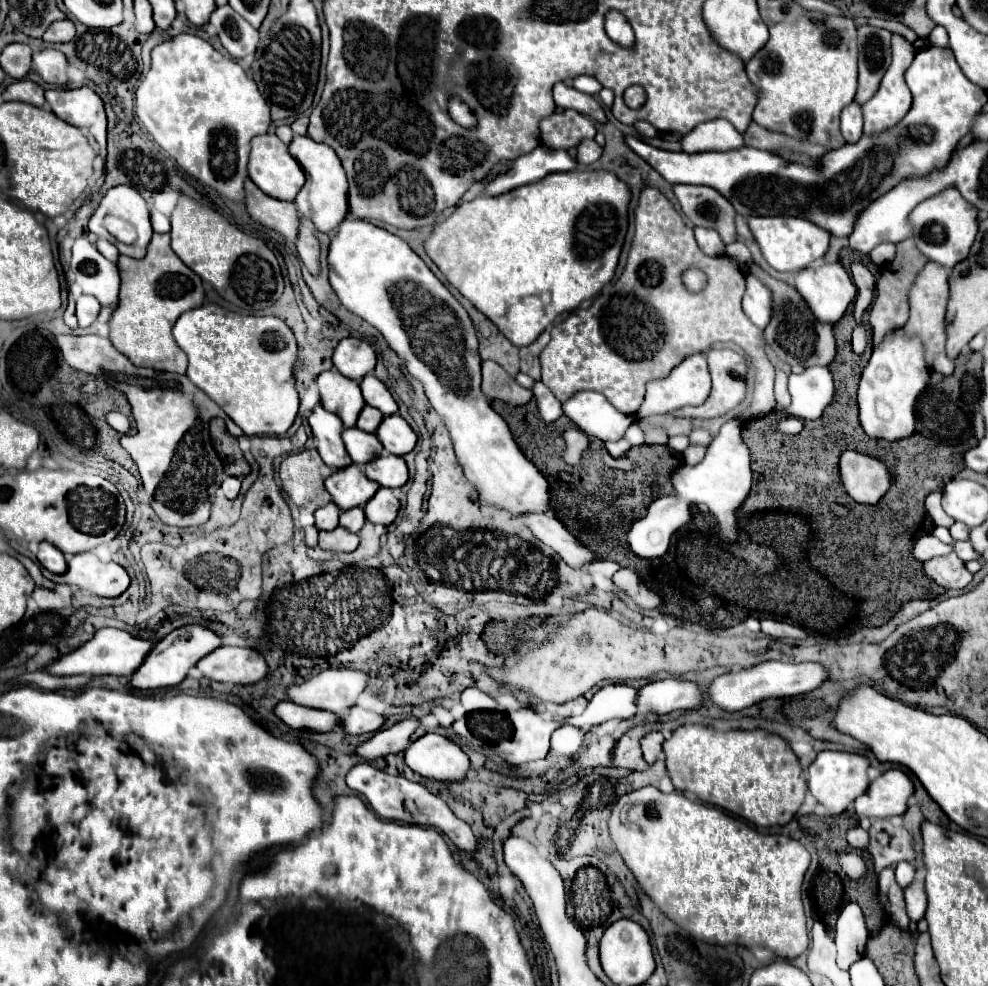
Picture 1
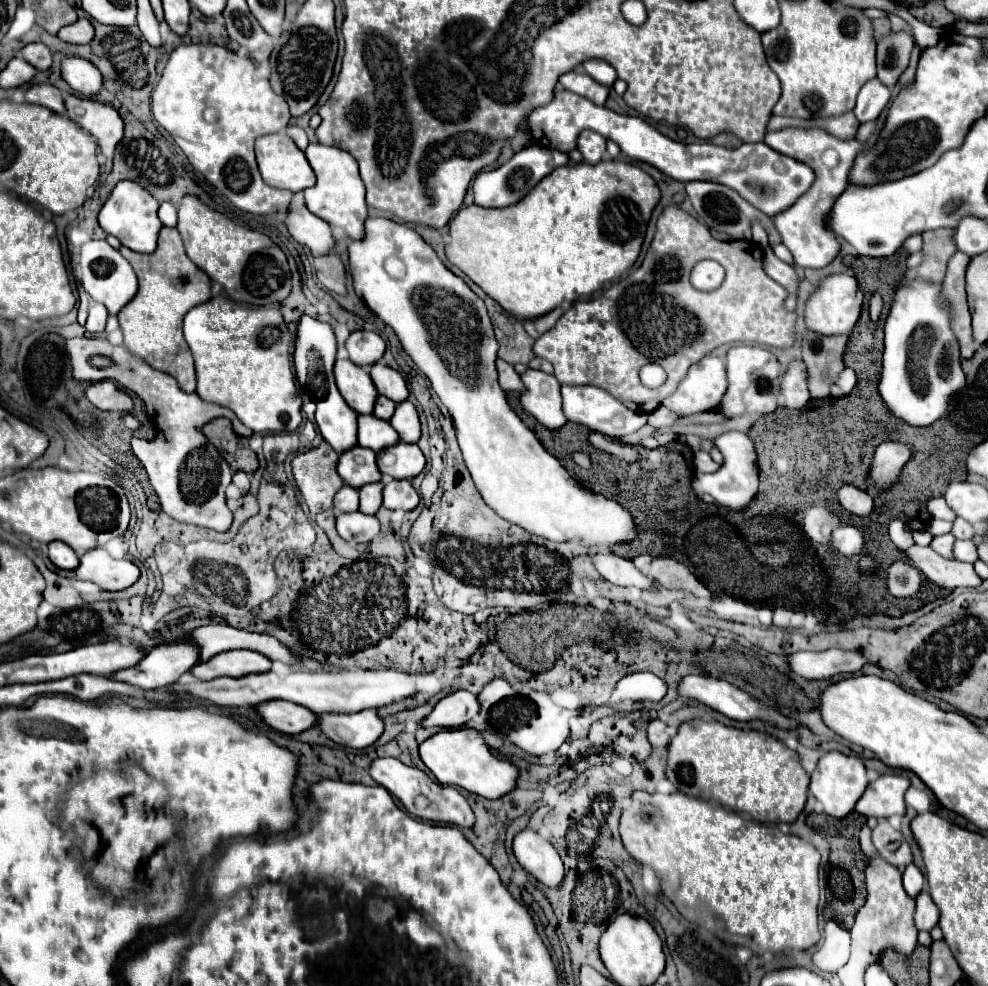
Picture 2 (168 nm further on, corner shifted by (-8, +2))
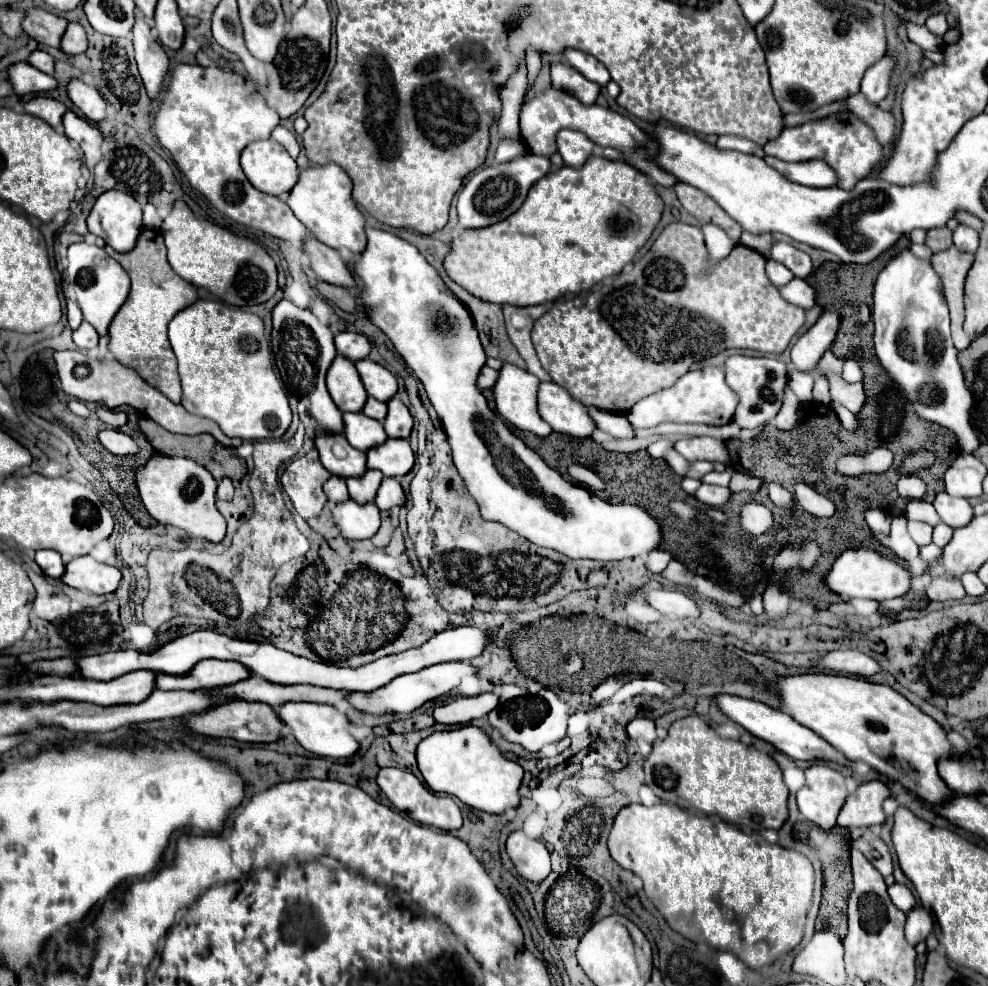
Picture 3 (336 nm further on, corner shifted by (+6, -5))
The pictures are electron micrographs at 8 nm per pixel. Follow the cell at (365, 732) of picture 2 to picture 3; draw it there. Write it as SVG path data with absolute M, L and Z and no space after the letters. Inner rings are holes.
M286 702L276 710L278 718L292 730L294 738L312 754L322 758L348 758L356 754L358 742L348 732L348 718L346 714L338 712L330 704L312 704L312 702Z

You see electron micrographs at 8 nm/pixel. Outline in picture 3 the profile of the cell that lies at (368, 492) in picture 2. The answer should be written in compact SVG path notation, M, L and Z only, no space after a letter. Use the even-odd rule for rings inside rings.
M368 470L368 472L364 472L364 474L358 476L358 478L346 480L346 482L348 482L350 498L354 498L354 500L360 502L360 504L374 502L374 496L376 496L376 490L378 490L382 478L384 478L382 472L378 472L378 470Z

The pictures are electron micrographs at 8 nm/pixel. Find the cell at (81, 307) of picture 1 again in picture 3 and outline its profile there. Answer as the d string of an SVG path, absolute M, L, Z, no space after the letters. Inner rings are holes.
M82 322L82 326L74 332L74 342L80 350L96 348L98 346L98 334L96 334L94 326L88 324L88 322Z

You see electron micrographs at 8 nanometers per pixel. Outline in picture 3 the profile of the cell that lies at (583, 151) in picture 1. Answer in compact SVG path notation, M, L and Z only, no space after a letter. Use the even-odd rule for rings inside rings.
M560 130L556 136L556 144L564 164L574 168L580 168L596 152L596 144L578 130Z

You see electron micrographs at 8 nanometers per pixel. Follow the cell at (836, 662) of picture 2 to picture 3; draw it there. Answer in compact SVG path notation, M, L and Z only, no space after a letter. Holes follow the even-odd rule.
M836 650L836 652L828 652L820 664L820 668L826 668L830 672L838 672L838 674L848 674L848 676L874 676L878 672L882 672L882 666L878 662L874 662L872 656L860 652L860 650Z

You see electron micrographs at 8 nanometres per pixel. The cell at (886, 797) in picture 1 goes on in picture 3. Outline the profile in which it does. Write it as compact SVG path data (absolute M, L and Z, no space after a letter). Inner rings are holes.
M880 780L864 782L846 798L846 804L840 810L838 826L854 828L854 826L874 826L884 824L886 816L882 812L882 802L890 796L888 788Z

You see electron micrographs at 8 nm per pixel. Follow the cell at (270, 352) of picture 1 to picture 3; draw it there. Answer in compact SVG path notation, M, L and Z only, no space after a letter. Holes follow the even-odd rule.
M196 300L192 306L180 310L168 328L172 350L178 358L178 372L182 382L182 406L196 416L214 420L222 432L230 438L242 440L274 440L280 438L292 420L288 396L282 388L282 380L274 372L272 354L264 336L264 322L260 316L224 304L220 300Z

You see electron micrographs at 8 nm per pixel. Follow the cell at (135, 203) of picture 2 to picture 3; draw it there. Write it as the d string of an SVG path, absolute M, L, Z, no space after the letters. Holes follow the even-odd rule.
M118 190L104 192L88 216L88 230L118 252L134 248L140 228L142 206L130 194Z

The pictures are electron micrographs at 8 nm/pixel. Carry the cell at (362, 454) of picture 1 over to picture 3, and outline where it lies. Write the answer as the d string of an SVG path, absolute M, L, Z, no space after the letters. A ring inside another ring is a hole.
M362 412L344 414L344 436L354 448L362 452L366 452L372 446L380 446L388 438L382 424L374 418L368 418Z

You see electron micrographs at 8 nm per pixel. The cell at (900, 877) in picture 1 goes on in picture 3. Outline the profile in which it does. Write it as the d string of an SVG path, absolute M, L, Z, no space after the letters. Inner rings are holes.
M898 882L892 884L892 886L888 888L888 894L890 894L894 906L900 908L902 912L910 912L910 908L916 906L914 894L912 894L912 892L908 890L908 886L904 886L904 884L898 884Z

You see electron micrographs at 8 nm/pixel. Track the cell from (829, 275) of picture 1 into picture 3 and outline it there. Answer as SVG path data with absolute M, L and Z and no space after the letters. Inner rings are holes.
M824 310L820 320L802 334L792 346L792 364L800 372L814 372L822 354L832 346L840 326L840 316L834 310Z

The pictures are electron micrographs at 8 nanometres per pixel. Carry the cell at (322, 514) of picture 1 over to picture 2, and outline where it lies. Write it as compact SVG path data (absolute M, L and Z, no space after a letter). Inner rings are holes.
M342 487L334 497L334 511L336 513L352 513L358 511L358 491L352 487Z

